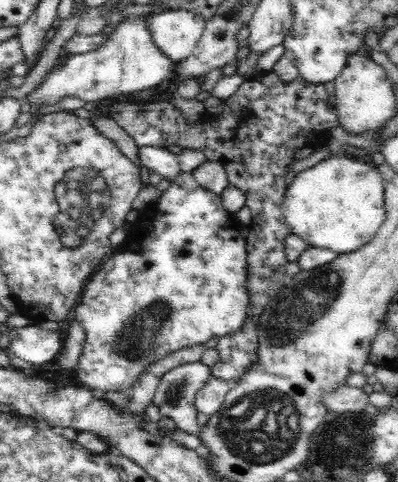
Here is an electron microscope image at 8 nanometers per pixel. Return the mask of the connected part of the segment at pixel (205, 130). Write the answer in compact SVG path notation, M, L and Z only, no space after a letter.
M260 71L254 76L243 81L239 89L224 101L221 116L206 116L203 119L191 122L187 120L175 105L165 95L159 100L141 103L134 102L131 98L114 99L109 109L110 118L115 121L133 140L138 147L177 145L189 149L201 151L206 159L221 163L225 169L228 182L238 187L245 196L245 205L252 211L252 222L244 231L247 265L245 265L245 283L247 288L247 307L245 307L245 319L239 331L218 337L214 348L219 352L219 359L210 368L210 373L227 382L230 388L236 386L239 378L255 361L257 351L257 325L258 317L263 313L263 307L271 301L271 297L279 291L287 278L285 267L286 258L285 241L292 234L287 221L282 214L282 203L285 189L285 177L287 166L294 162L294 156L305 147L320 146L327 142L327 135L338 126L338 117L334 113L334 107L328 105L327 92L323 84L312 84L301 77L293 81L283 81L273 71Z

